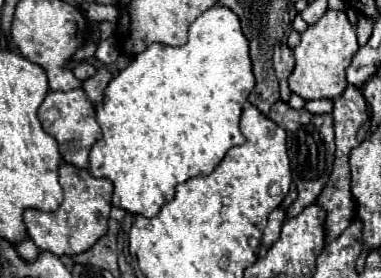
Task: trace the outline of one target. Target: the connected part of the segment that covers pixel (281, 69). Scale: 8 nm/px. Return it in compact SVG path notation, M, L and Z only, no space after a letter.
M279 45L273 53L273 67L275 67L275 75L279 79L279 87L281 87L281 101L289 101L291 91L287 85L287 79L295 67L295 59L293 59L293 51L287 45Z

